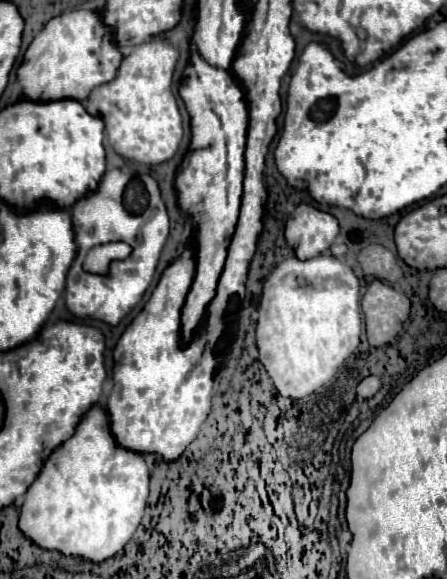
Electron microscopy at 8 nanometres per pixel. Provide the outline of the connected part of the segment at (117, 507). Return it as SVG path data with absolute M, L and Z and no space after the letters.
M92 407L86 413L86 419L78 423L76 433L66 443L62 443L62 447L54 449L54 455L50 455L50 459L46 459L38 479L30 485L30 491L26 491L18 529L30 543L42 549L60 551L62 555L86 559L92 563L102 563L114 557L132 539L144 515L146 501L148 467L144 455L118 447L110 433L106 413L100 407Z

